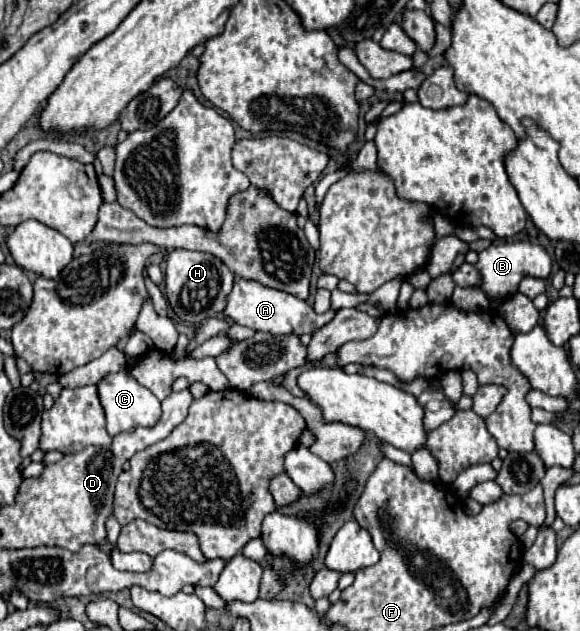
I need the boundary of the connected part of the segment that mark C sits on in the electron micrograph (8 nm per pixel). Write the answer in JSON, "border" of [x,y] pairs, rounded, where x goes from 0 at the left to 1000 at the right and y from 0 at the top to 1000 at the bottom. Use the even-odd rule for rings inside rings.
{"border":[[[217,585],[203,591],[186,591],[176,604],[169,604],[169,629],[183,655],[190,693],[197,693],[203,683],[231,680],[234,674],[262,677],[276,664],[276,635],[269,632],[269,626],[248,610],[241,610]]]}

